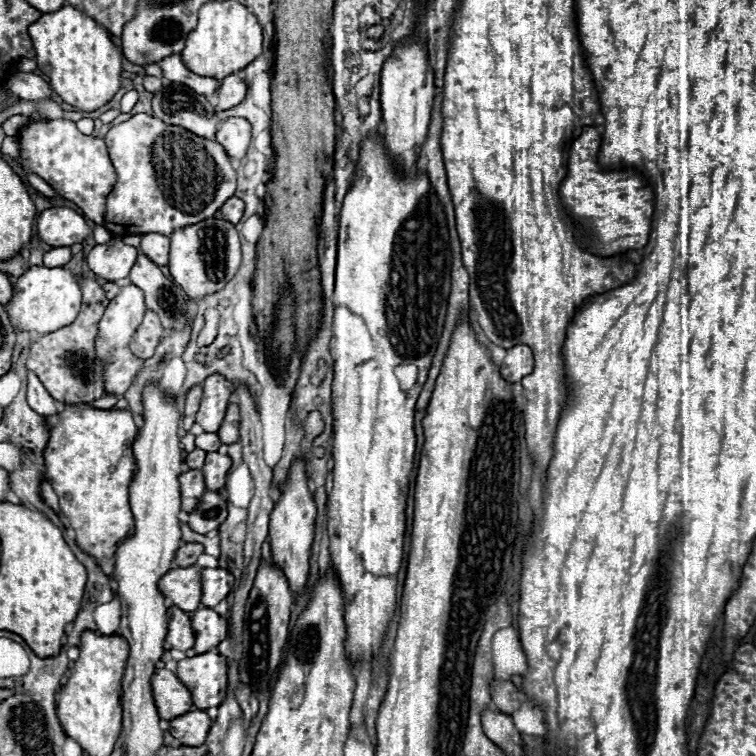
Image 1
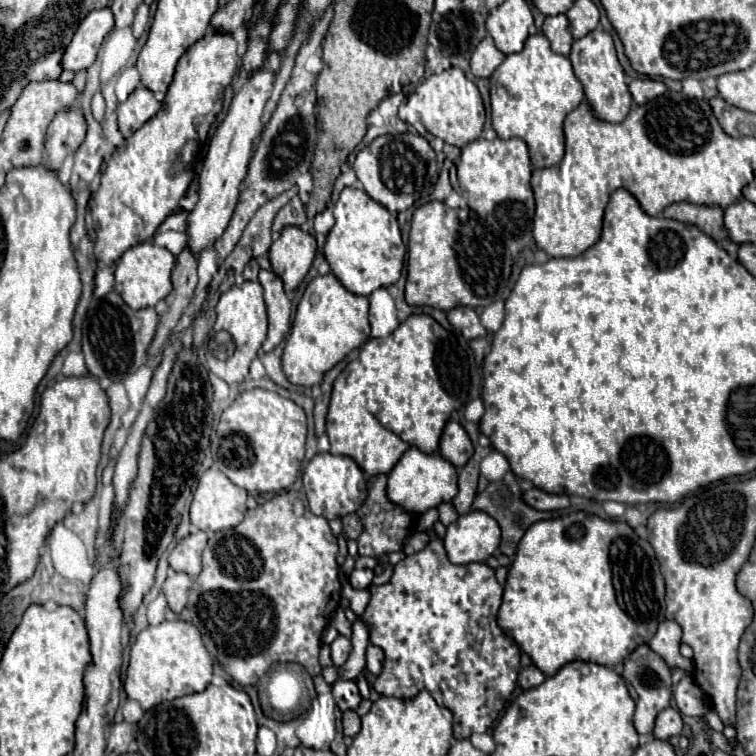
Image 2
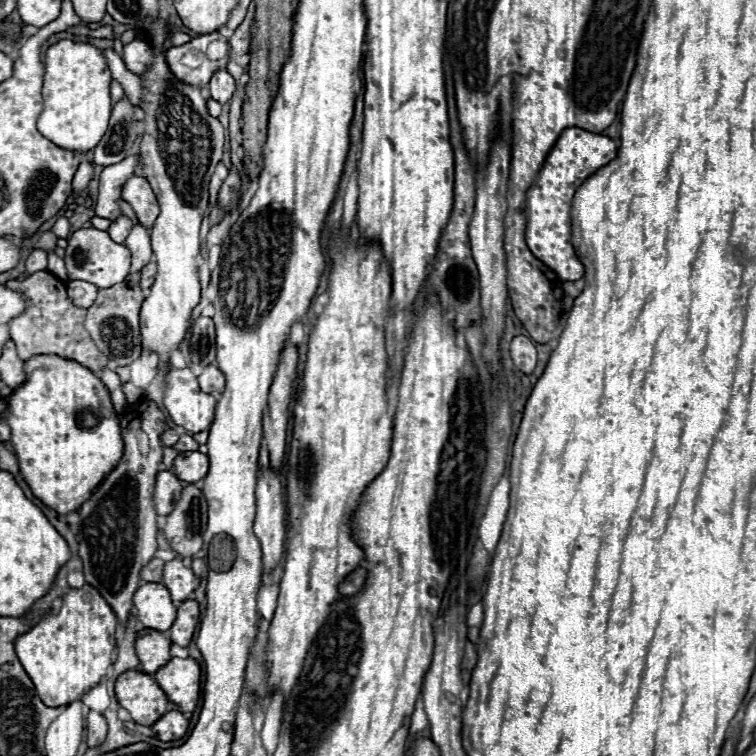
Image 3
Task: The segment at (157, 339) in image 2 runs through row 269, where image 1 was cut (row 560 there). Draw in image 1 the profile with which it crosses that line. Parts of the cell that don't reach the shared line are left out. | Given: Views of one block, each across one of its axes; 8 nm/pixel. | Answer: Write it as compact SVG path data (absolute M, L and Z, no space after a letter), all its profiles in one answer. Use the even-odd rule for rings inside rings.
M194 542L182 544L182 546L178 548L178 552L176 552L174 566L178 566L178 568L192 566L192 564L196 564L196 560L198 560L200 554L204 554L204 546L202 546L202 544L194 544Z

